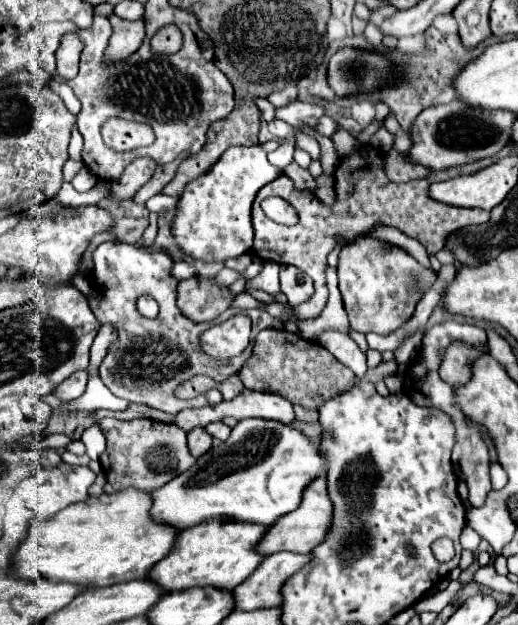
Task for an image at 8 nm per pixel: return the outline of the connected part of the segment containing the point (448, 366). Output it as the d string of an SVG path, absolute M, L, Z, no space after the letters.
M454 342L448 346L446 350L446 356L440 364L440 378L448 384L462 384L468 380L468 374L470 374L470 368L468 364L480 356L484 346L478 346L478 348L472 348L470 344L464 344L464 342Z

